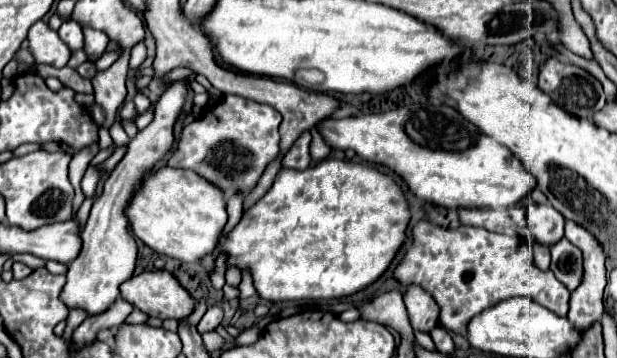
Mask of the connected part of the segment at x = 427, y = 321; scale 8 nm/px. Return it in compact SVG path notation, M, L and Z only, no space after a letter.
M411 285L411 287L407 287L403 301L409 311L409 319L411 319L413 329L429 333L437 325L441 309L427 289L423 289L421 285Z

